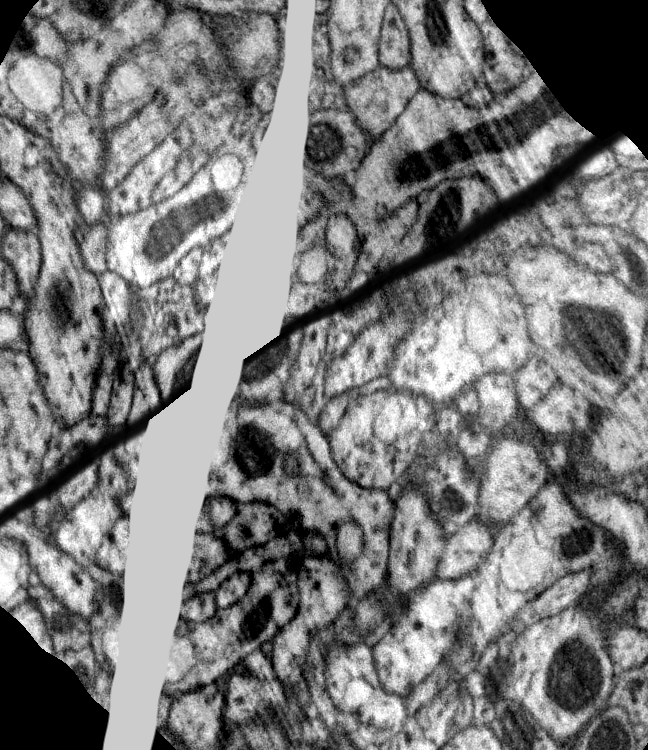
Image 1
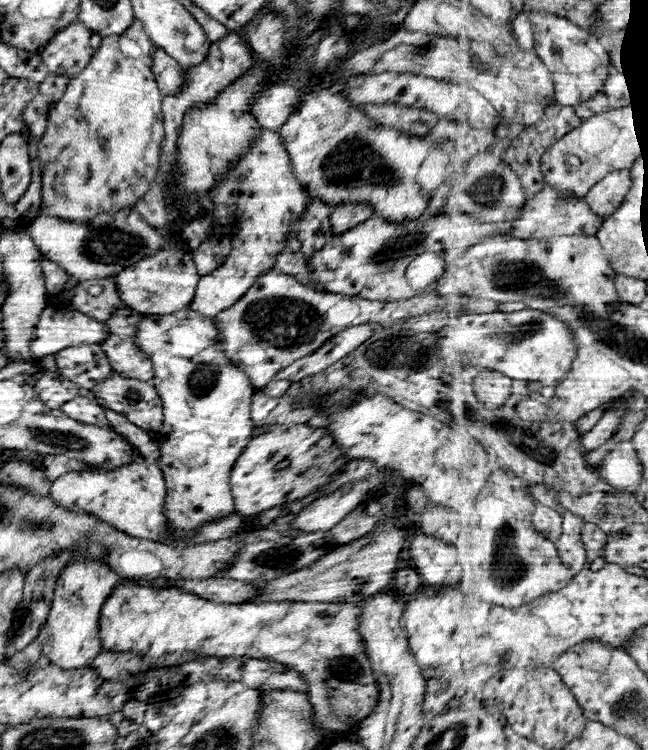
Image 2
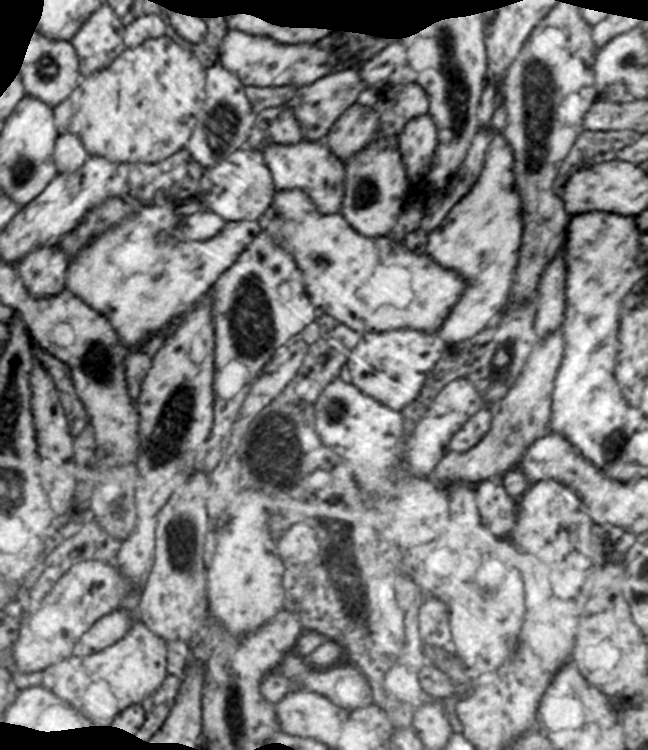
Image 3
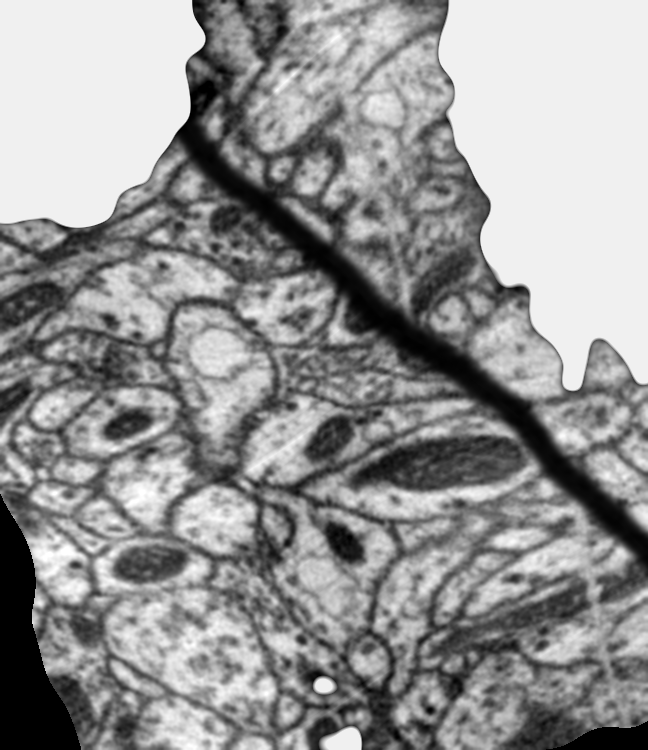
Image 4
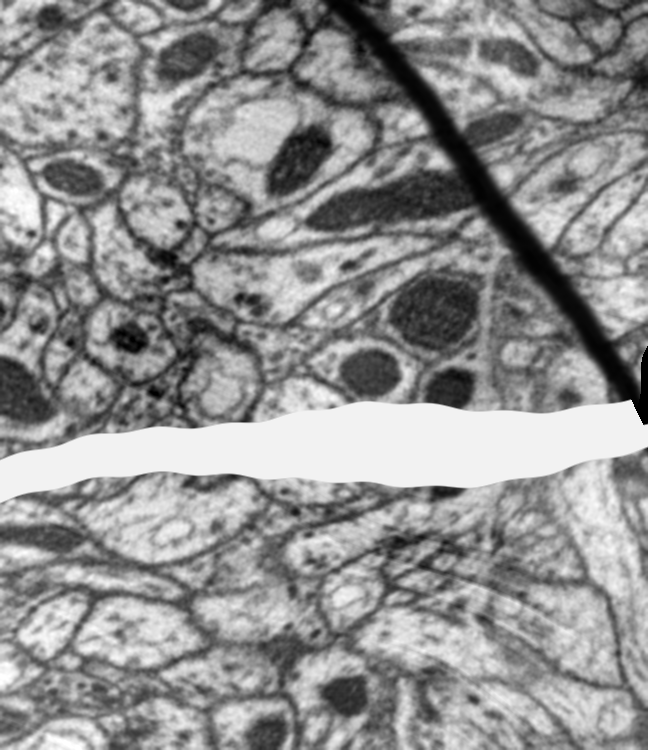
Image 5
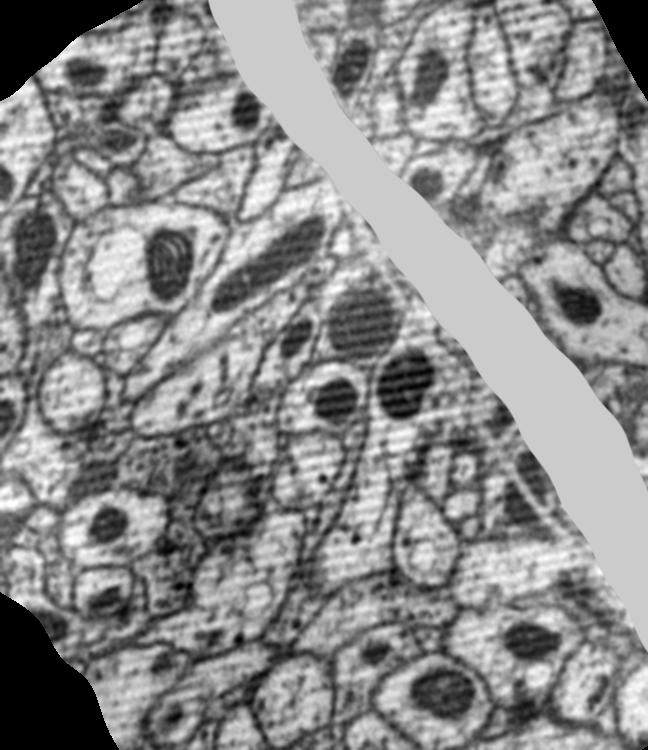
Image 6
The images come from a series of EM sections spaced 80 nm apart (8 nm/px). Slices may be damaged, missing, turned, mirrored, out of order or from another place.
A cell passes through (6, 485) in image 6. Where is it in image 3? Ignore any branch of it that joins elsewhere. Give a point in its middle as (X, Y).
(275, 125)

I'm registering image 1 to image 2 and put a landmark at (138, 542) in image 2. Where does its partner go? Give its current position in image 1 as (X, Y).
(356, 610)

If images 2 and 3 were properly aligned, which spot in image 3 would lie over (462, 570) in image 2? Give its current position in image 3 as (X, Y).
(499, 541)

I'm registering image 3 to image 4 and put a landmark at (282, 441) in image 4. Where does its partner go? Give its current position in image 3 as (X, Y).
(279, 278)

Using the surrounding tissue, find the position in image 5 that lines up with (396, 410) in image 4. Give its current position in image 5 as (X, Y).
(387, 258)

